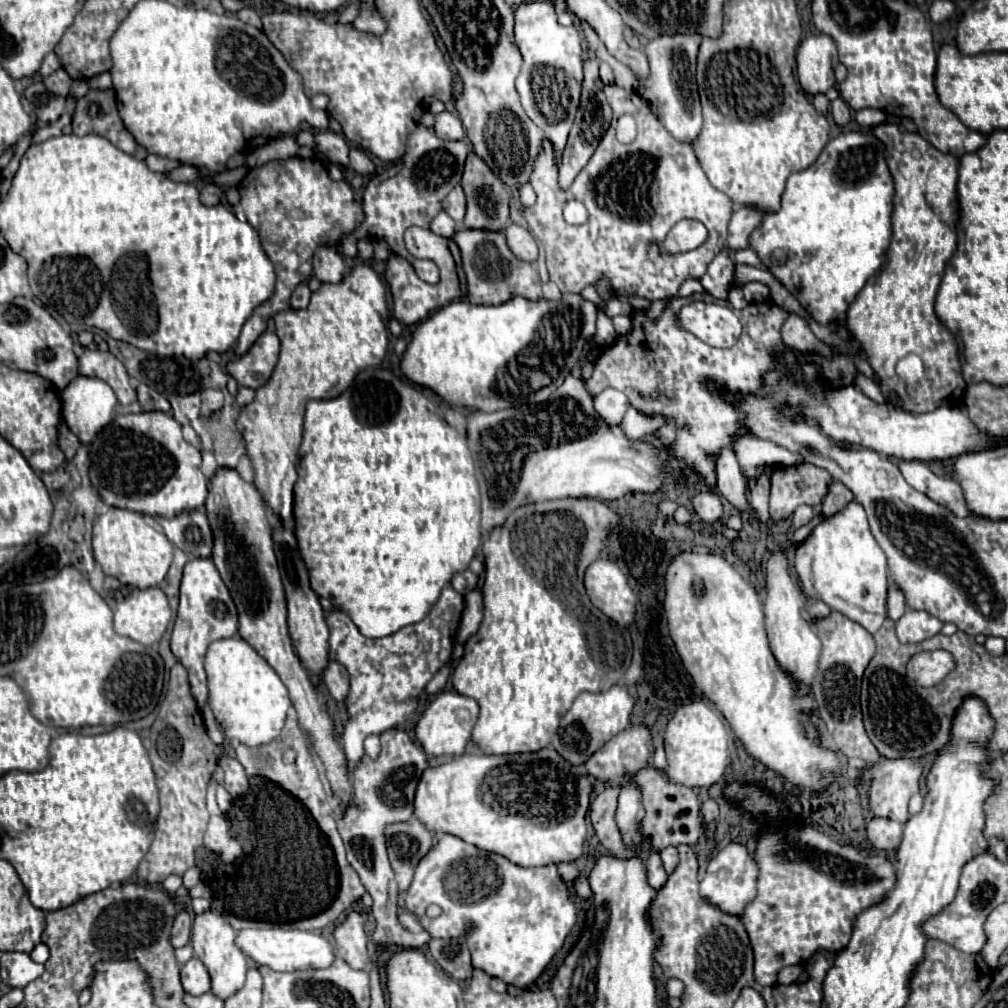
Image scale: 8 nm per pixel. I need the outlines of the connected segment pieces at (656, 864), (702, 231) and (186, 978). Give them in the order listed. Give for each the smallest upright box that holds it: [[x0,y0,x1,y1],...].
[[646,853,668,889],[660,219,708,255],[180,957,212,995]]

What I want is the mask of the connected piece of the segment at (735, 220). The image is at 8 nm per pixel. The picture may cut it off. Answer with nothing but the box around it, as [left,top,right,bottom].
[728,205,764,249]

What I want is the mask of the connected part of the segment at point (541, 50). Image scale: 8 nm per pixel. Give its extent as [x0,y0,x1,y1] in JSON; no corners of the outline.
[516,1,582,151]

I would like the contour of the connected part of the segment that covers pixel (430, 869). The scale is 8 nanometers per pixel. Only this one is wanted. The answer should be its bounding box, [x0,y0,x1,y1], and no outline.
[406,833,578,987]

